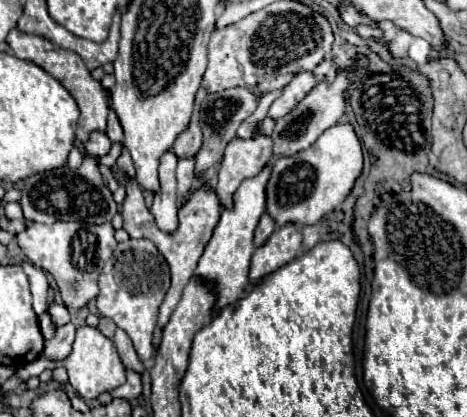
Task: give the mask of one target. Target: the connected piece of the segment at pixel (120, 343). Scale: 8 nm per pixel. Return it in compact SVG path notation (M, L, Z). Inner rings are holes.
M116 329L116 335L114 335L114 339L112 339L112 341L114 341L116 349L118 349L118 355L120 355L120 359L122 359L124 367L142 375L142 373L146 371L146 367L144 367L144 363L140 361L140 357L136 355L134 345L132 345L132 341L130 341L130 337L128 337L122 329Z

